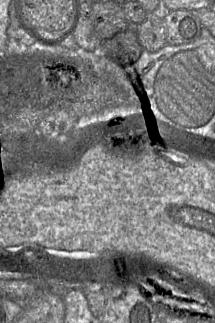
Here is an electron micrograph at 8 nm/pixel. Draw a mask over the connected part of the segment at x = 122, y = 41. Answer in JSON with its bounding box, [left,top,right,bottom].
[101,27,143,64]

